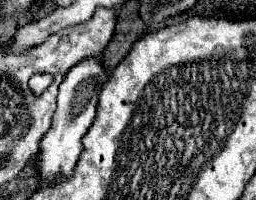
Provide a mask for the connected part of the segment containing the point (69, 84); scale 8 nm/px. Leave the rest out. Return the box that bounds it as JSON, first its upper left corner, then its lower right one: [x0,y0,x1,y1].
[39,57,107,183]

